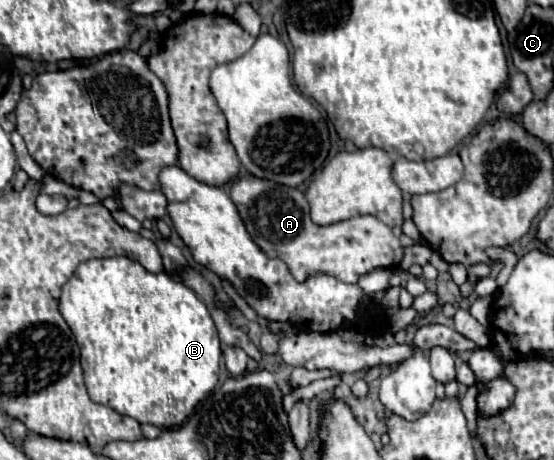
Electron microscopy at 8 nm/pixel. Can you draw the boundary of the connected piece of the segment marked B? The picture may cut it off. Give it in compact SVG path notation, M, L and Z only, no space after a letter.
M124 256L82 262L62 286L60 314L80 346L90 398L140 424L154 424L158 428L180 426L194 406L218 384L222 350L214 320L206 304L186 284L174 282L166 272L152 274L140 262Z

